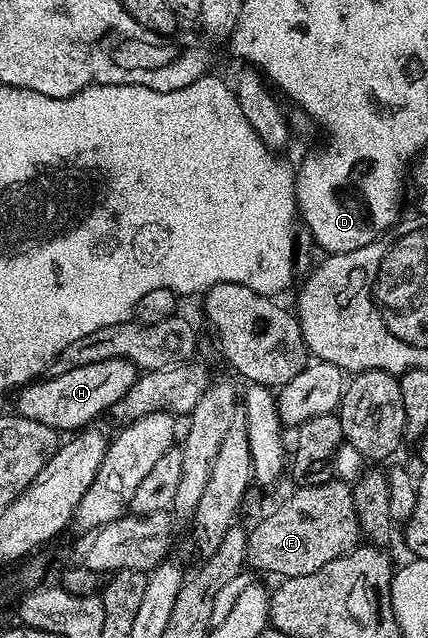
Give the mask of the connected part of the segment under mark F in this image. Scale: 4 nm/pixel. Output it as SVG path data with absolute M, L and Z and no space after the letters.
M329 479L323 485L306 483L283 503L274 509L258 526L248 533L248 549L246 563L251 570L259 569L262 573L279 573L279 578L312 575L312 571L320 571L324 563L332 563L332 559L340 559L340 555L351 552L359 544L358 516L354 506L353 488L345 481Z

